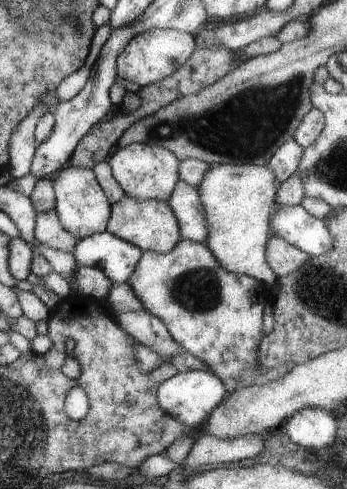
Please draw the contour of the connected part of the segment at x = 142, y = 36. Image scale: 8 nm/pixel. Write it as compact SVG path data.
M149 29L140 32L130 38L116 56L116 76L141 87L157 82L181 66L195 47L193 36L177 29Z

